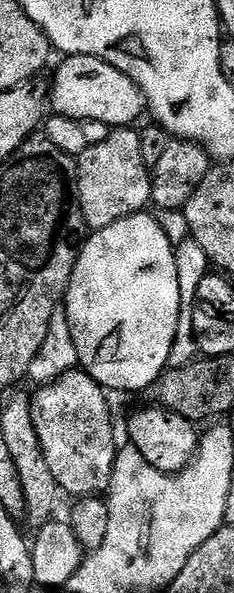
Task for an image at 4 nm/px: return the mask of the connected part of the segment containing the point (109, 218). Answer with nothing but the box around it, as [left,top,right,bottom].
[76,128,152,231]

